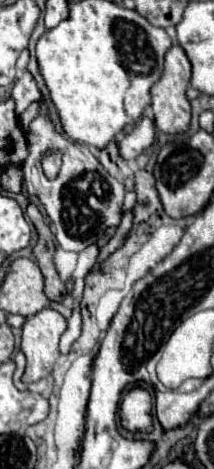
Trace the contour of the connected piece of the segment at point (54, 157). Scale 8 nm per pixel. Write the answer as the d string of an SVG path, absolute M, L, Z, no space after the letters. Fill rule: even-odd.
M47 150L45 156L41 158L41 166L43 166L43 174L47 178L57 178L59 174L59 168L61 168L61 152L57 150Z

